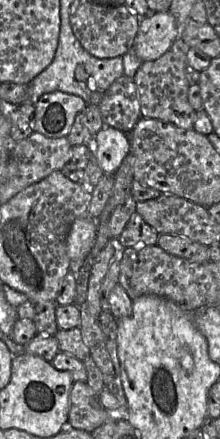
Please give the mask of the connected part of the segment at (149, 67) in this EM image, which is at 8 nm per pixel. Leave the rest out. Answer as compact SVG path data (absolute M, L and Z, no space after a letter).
M176 39L163 56L141 63L133 79L137 86L143 118L158 119L186 130L194 129L197 111L189 103L188 94L190 86L196 83L197 72L194 72L188 64L189 49L184 40Z

